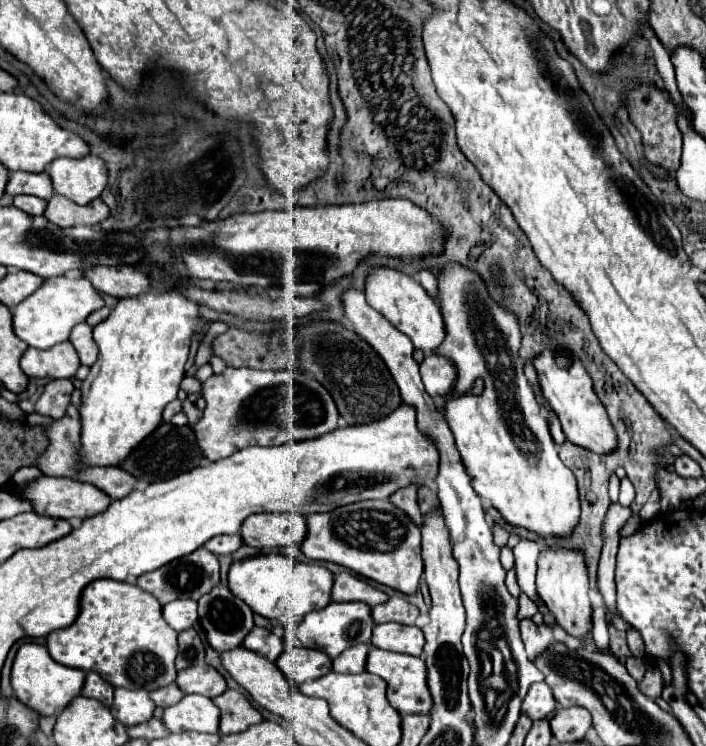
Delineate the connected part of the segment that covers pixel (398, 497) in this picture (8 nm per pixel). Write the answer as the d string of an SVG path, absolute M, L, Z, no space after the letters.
M404 487L404 491L396 491L396 495L390 495L388 501L400 507L402 511L406 511L412 517L412 521L418 527L422 527L422 513L416 503L416 487Z

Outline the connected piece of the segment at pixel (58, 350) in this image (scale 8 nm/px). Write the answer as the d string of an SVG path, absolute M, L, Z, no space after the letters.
M70 341L58 343L52 349L28 349L22 359L20 367L28 377L40 379L72 379L80 367L80 357Z

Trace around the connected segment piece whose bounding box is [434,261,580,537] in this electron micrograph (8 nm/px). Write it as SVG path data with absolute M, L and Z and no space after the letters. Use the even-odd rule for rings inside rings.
M446 263L438 271L436 281L436 303L444 317L446 337L444 343L440 343L440 347L434 351L434 355L448 357L458 373L450 393L452 399L444 403L444 419L448 421L456 437L456 445L464 459L466 471L474 477L472 487L482 499L488 499L508 523L536 531L542 537L568 535L580 517L576 477L560 461L556 445L548 431L548 421L542 415L534 391L524 375L524 361L520 359L520 319L516 319L516 315L512 315L506 307L494 303L492 295L488 295L484 279L480 279L478 275L474 275L474 271L460 263ZM476 379L484 379L484 391L480 395L456 395L456 391L468 391L468 387L472 387Z

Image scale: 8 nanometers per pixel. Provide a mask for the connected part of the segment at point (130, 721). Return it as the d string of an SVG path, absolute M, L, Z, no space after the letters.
M116 689L114 691L114 703L110 707L110 713L126 727L140 725L154 715L154 703L150 699L150 693L144 689L132 691L132 689Z

